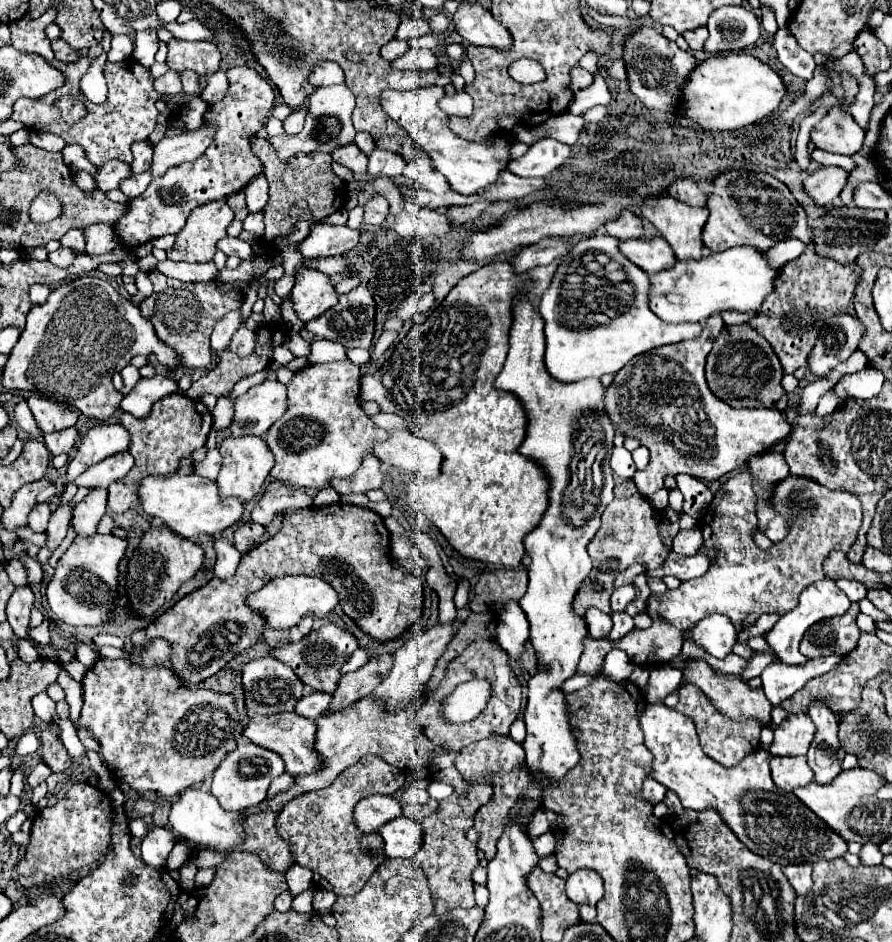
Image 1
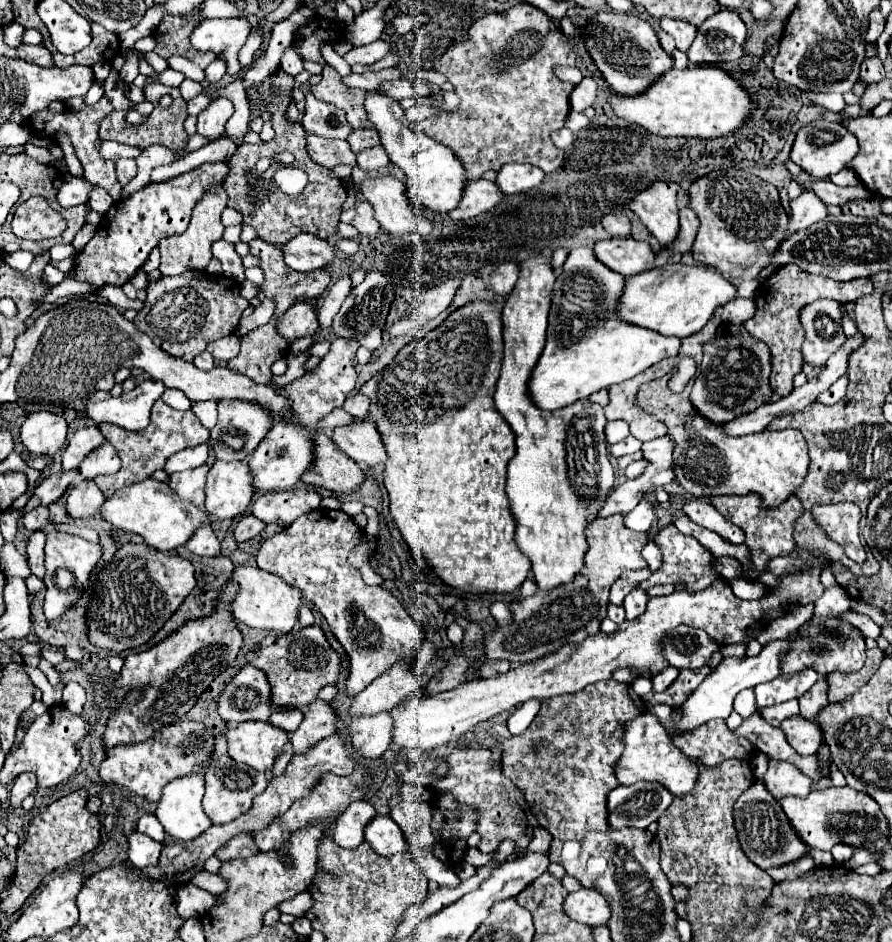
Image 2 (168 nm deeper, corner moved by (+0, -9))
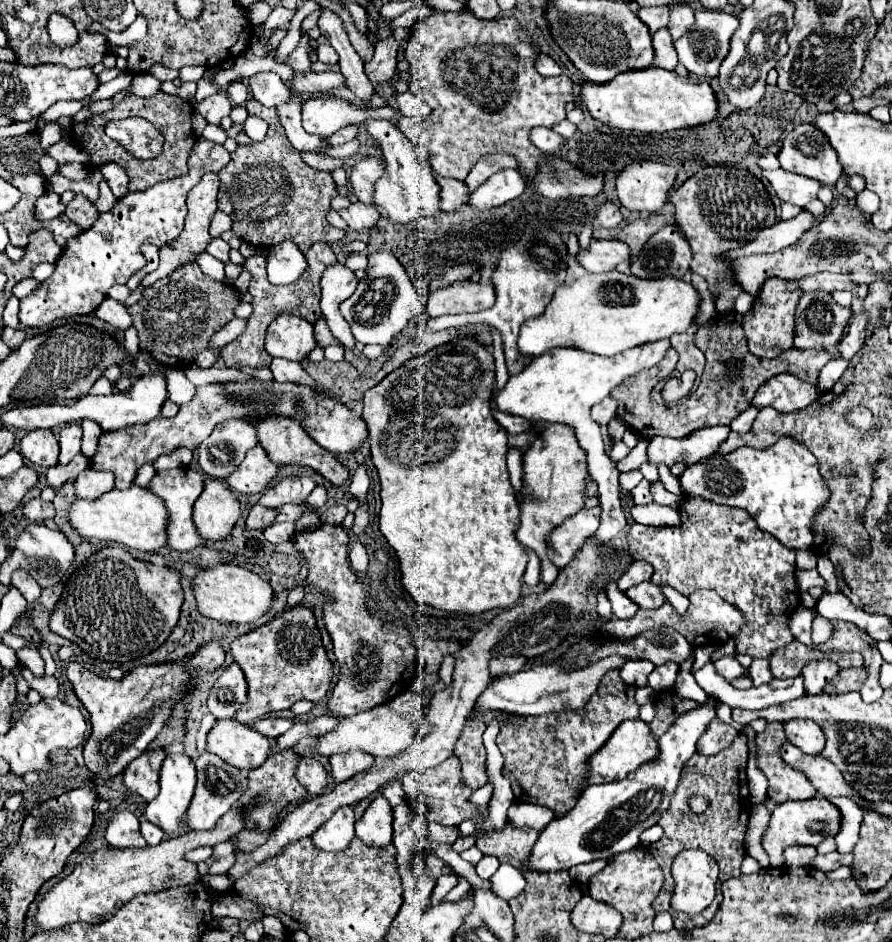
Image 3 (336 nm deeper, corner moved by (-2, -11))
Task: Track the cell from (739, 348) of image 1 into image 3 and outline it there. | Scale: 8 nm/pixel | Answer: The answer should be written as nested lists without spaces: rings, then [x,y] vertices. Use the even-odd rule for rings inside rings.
[[[718,313],[716,319],[710,319],[704,327],[696,329],[694,343],[706,355],[706,369],[698,391],[694,391],[694,395],[688,395],[682,407],[680,403],[666,407],[650,399],[654,387],[654,369],[644,369],[632,375],[630,379],[624,379],[618,387],[612,389],[610,395],[618,401],[616,415],[624,419],[642,437],[652,439],[654,435],[660,435],[660,437],[684,439],[702,427],[730,425],[734,417],[738,417],[742,411],[750,407],[752,395],[758,391],[758,387],[776,373],[784,373],[786,369],[786,373],[816,385],[820,369],[832,359],[832,353],[824,347],[804,350],[792,347],[782,352],[776,359],[756,359],[748,351],[746,337],[742,331],[742,315],[738,313]]]

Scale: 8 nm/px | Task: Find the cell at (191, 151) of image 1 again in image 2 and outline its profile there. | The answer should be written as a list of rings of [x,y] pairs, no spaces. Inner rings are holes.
[[[214,99],[198,115],[198,135],[206,139],[218,139],[224,133],[224,123],[232,117],[234,105],[228,99]]]

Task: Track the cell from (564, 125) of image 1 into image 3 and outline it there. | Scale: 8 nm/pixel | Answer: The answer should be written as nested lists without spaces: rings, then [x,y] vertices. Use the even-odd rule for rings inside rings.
[[[534,127],[530,131],[530,141],[532,145],[536,145],[542,153],[558,153],[564,139],[560,135],[556,135],[554,131],[550,129],[544,129],[544,127]]]

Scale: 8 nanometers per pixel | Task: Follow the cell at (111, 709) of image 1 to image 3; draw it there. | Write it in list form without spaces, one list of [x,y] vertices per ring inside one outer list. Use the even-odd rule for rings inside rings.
[[[148,749],[124,771],[126,787],[144,797],[144,801],[152,801],[156,797],[156,791],[160,789],[160,759],[164,759],[164,749]]]

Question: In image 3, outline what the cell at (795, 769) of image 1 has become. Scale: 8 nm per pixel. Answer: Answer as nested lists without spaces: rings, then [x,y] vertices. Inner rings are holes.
[[[778,721],[768,723],[766,729],[756,735],[756,765],[768,779],[768,799],[774,803],[784,803],[790,799],[816,797],[816,789],[808,777],[780,757],[780,741],[774,741],[776,737],[786,737],[784,725]]]

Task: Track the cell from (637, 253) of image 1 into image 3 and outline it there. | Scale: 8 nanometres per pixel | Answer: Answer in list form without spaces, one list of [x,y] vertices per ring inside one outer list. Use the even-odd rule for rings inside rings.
[[[592,239],[586,249],[580,249],[576,253],[576,261],[590,273],[614,271],[618,263],[628,259],[630,259],[630,249],[616,239],[610,241]]]

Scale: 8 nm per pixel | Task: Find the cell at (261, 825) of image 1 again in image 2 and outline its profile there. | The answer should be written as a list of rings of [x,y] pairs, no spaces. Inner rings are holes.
[[[240,833],[236,837],[232,837],[220,851],[218,851],[218,859],[220,861],[230,861],[230,859],[236,859],[236,857],[252,857],[256,855],[260,849],[254,841],[254,835],[252,833]]]

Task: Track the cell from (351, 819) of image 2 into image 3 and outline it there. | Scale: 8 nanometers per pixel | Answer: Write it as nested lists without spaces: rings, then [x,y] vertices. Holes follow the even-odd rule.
[[[350,805],[340,807],[322,827],[312,833],[312,843],[320,851],[342,851],[354,837],[354,811]]]

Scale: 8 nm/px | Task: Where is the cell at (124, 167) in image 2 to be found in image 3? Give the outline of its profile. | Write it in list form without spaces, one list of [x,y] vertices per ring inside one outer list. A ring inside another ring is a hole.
[[[106,163],[106,165],[100,167],[100,173],[102,173],[102,177],[104,177],[106,183],[108,183],[108,187],[112,189],[112,193],[114,193],[118,199],[128,193],[128,189],[126,189],[126,185],[128,185],[128,175],[126,175],[126,171],[124,171],[122,167],[118,167],[116,163]]]

